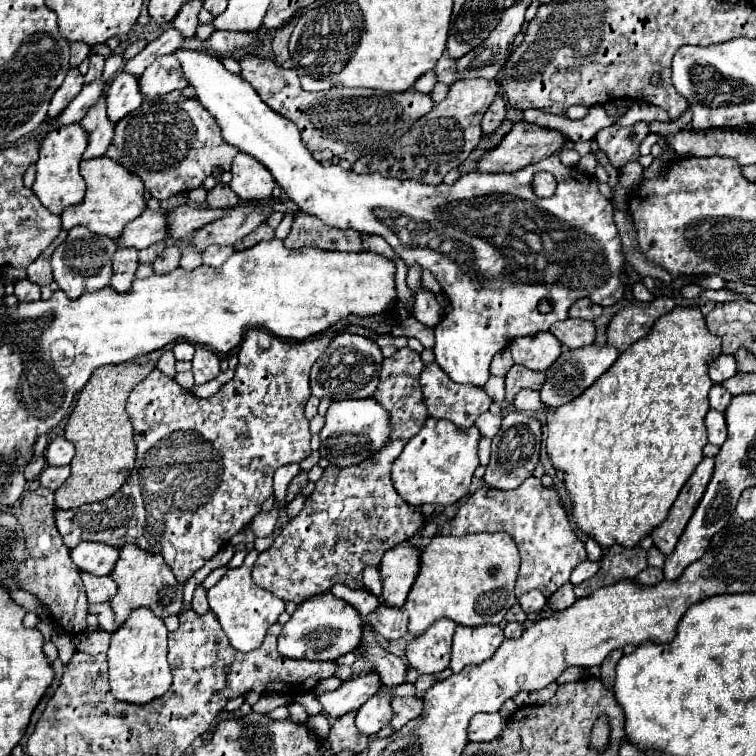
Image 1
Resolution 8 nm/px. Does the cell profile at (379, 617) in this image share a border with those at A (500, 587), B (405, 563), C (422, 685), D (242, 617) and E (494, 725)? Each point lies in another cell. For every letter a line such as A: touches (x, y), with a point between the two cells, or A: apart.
A: touches (408, 618)
B: touches (391, 606)
C: apart
D: apart
E: apart

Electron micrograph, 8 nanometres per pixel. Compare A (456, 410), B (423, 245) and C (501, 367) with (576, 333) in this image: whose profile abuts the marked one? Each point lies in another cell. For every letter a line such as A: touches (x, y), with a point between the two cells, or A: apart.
A: apart
B: touches (557, 321)
C: apart

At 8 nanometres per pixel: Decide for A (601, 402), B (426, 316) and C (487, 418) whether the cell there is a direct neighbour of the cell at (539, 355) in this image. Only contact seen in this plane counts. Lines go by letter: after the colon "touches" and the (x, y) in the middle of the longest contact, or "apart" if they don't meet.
A: apart
B: apart
C: apart

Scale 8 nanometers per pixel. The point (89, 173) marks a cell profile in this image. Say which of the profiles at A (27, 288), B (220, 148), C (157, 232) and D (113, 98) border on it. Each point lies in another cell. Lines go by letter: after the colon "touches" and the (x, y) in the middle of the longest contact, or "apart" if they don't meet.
A: apart
B: touches (128, 170)
C: touches (130, 222)
D: apart

